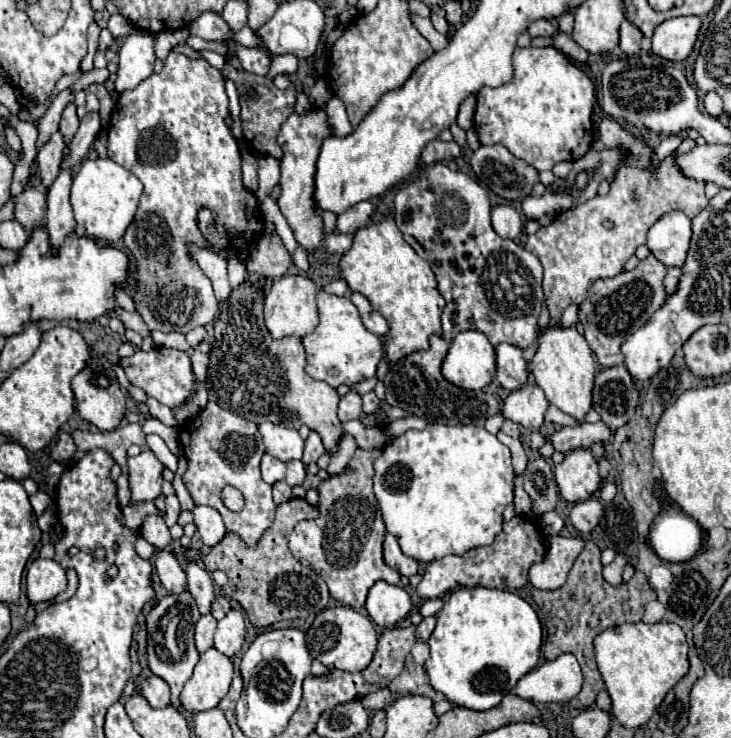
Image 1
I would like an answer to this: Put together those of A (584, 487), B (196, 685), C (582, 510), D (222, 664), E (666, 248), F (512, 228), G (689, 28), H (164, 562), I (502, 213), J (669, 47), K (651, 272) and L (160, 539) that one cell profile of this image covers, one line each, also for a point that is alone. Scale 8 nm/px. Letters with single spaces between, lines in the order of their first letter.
A
B D
C
E
F I
G J
H
K
L

